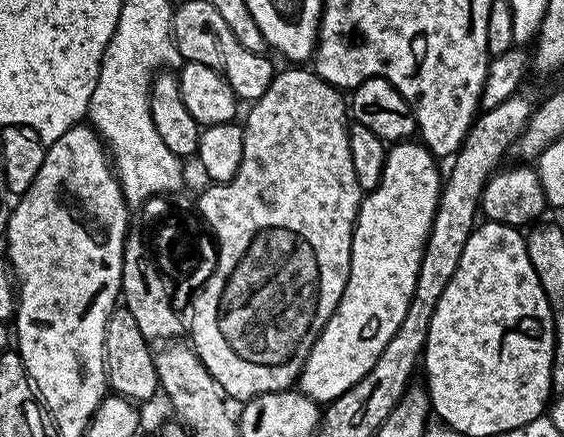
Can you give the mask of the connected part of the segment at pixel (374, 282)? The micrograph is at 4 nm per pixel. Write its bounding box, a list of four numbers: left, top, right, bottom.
[296,141,444,405]

